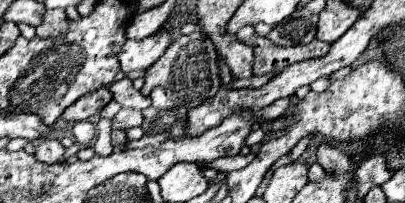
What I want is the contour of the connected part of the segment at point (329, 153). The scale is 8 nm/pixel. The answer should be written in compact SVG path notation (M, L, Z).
M319 142L317 162L327 172L349 172L351 170L351 160L347 158L347 154L343 154L343 150L339 150L337 146L327 146L327 142Z

